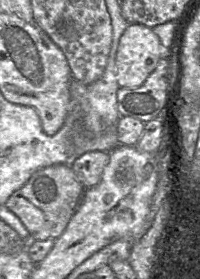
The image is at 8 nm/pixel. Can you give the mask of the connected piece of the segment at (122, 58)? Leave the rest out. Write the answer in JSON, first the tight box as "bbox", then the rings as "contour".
{"bbox":[115,24,166,87],"contour":[[[129,24],[120,38],[115,58],[119,87],[140,87],[163,57],[166,50],[151,28]]]}

